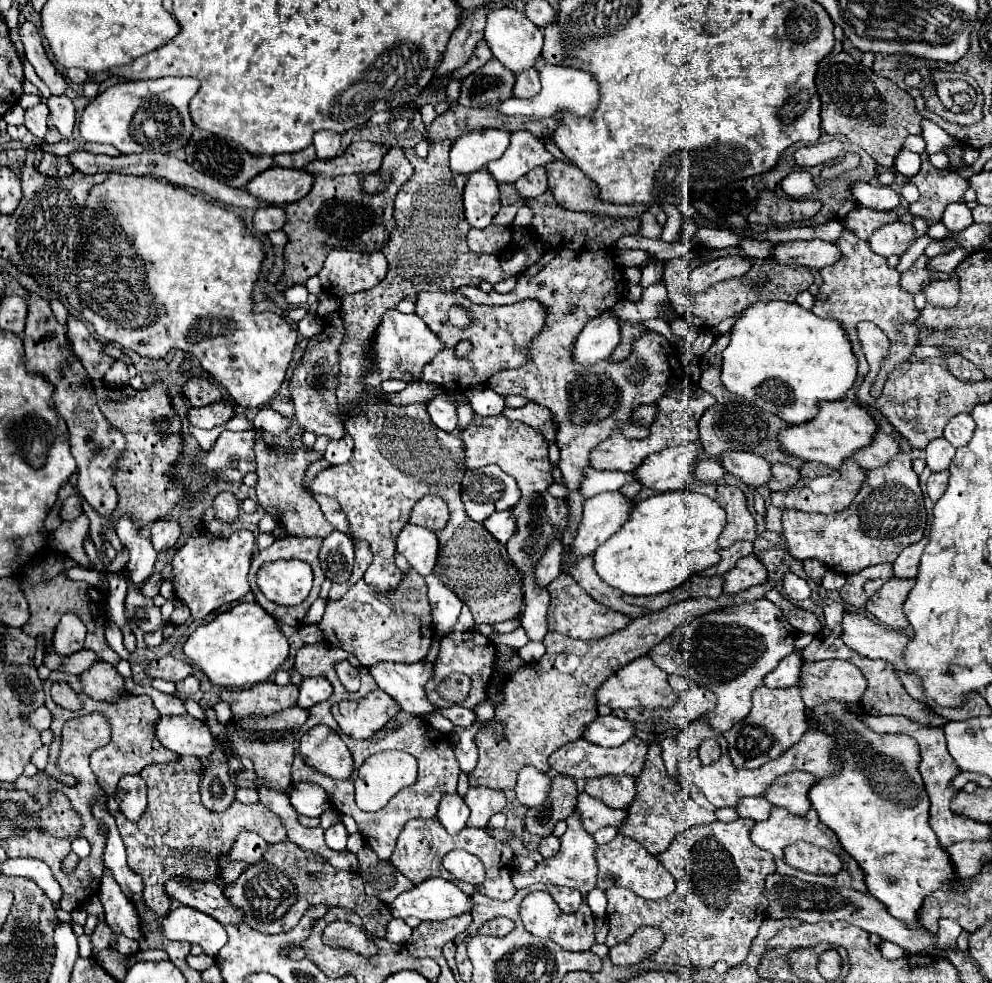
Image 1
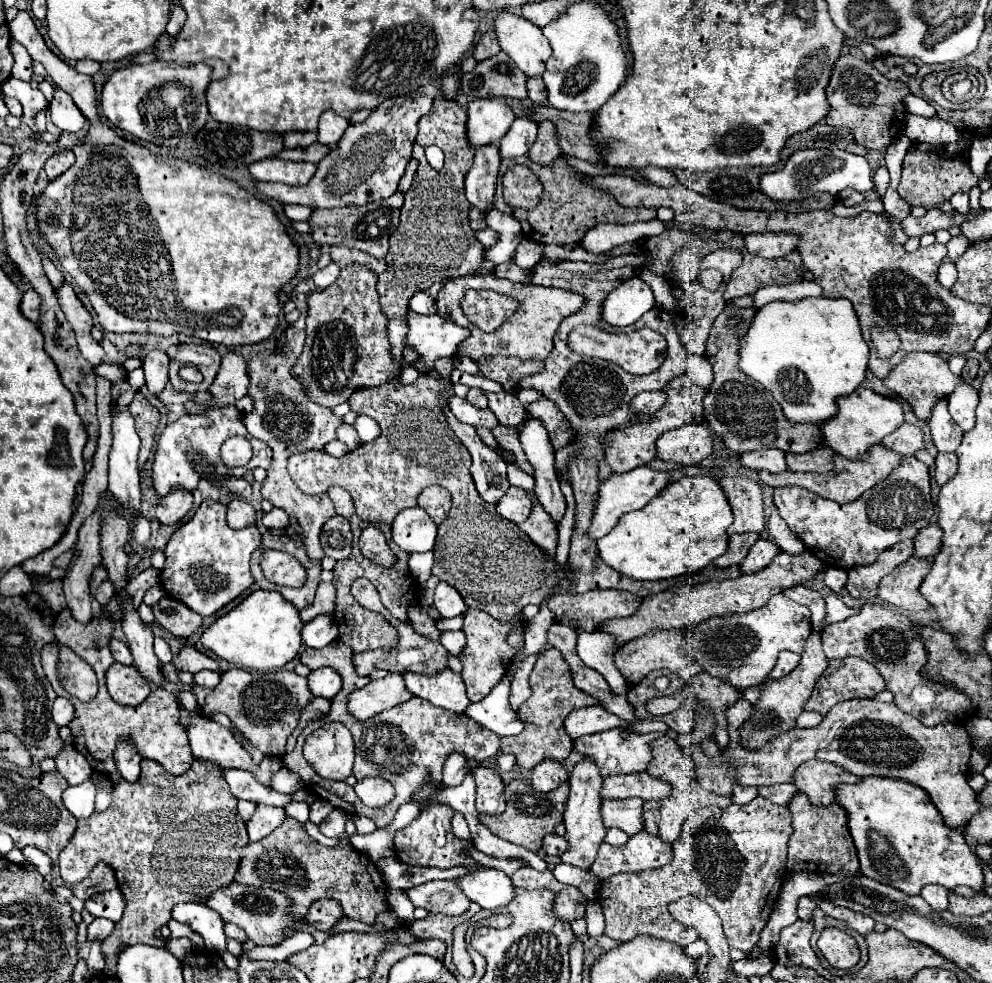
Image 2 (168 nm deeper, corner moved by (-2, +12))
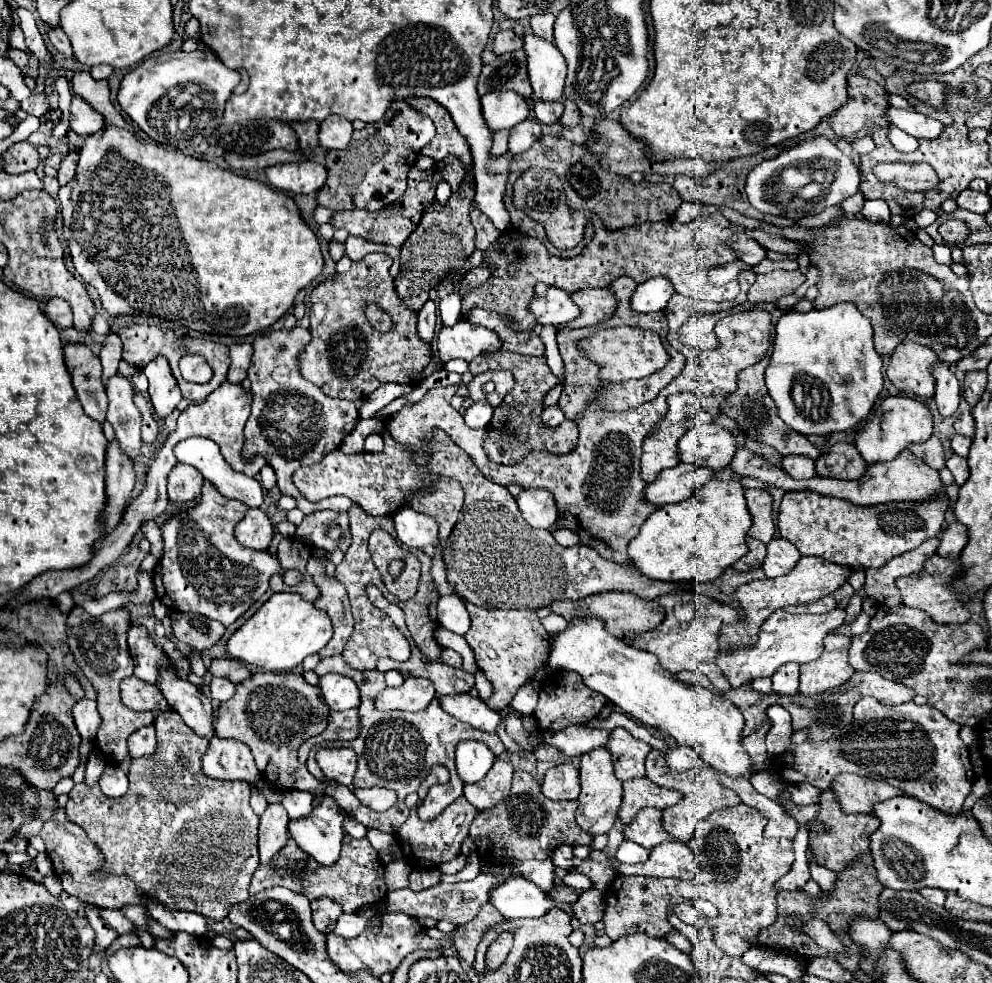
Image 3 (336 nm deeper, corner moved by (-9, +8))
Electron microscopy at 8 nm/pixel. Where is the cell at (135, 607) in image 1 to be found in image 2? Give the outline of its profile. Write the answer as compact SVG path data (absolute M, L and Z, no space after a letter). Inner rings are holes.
M162 596L160 608L152 608L156 622L166 628L168 632L188 638L194 630L200 628L202 616L192 612L186 604L180 604L180 600L174 600L172 596Z

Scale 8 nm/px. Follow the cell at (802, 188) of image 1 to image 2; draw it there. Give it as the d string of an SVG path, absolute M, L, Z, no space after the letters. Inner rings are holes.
M840 148L798 150L788 158L788 162L782 170L772 172L772 174L764 174L760 178L760 190L766 196L770 196L772 200L782 200L782 202L800 200L800 198L806 198L806 196L814 196L818 192L838 194L846 188L868 194L874 188L874 184L872 184L872 172L870 172L870 166L868 166L866 158L844 152Z

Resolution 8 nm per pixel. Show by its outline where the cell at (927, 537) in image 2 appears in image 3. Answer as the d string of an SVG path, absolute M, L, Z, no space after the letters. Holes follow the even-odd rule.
M953 522L943 532L937 554L947 556L949 560L959 560L963 548L967 546L967 540L969 540L967 538L967 526L963 526L961 522Z

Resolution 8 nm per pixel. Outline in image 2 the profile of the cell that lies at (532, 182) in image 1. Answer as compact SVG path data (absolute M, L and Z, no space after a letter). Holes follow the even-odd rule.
M550 122L538 124L538 138L536 138L536 144L528 152L528 158L540 166L550 166L552 160L556 160L560 154L562 152L554 136L554 124Z

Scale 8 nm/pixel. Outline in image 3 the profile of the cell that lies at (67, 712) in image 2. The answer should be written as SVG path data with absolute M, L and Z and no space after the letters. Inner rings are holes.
M79 700L73 708L73 716L75 716L75 724L77 724L83 740L93 740L97 734L97 728L101 726L97 702L95 700Z

